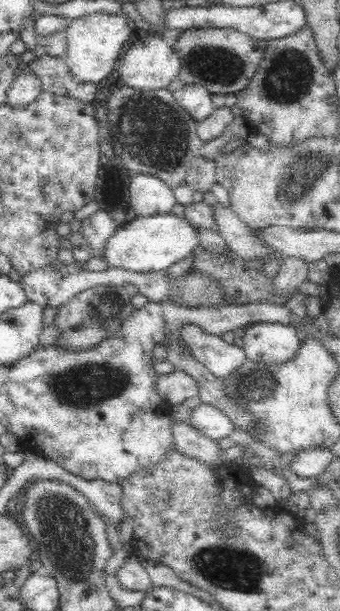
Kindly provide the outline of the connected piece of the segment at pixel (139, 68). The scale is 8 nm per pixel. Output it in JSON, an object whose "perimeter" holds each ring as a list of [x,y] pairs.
{"perimeter":[[[152,34],[136,42],[122,55],[120,78],[140,90],[166,89],[178,77],[181,61],[161,37]]]}

